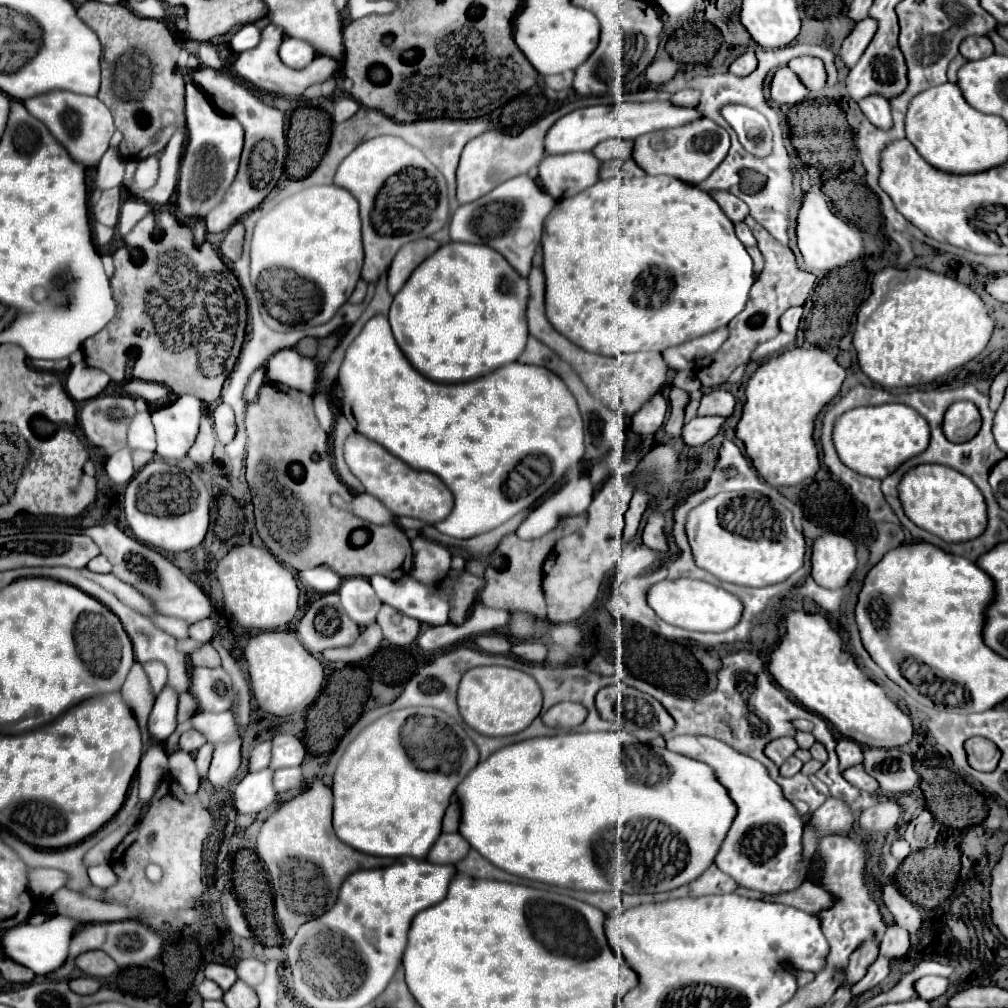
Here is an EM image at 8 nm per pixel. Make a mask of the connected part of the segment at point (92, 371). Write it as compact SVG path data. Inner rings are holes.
M78 362L72 366L68 374L66 390L74 400L84 402L102 394L108 384L110 384L110 376L106 372L98 368L90 368L86 362Z

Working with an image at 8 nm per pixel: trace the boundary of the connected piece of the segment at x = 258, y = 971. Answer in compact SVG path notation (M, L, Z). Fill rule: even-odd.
M246 958L246 960L238 960L236 962L236 974L240 980L248 982L250 986L256 986L264 980L264 964L256 958Z

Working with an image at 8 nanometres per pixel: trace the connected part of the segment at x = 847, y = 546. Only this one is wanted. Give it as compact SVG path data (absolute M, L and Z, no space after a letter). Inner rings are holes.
M824 532L812 544L812 578L824 588L842 588L852 578L858 562L854 544L836 532Z

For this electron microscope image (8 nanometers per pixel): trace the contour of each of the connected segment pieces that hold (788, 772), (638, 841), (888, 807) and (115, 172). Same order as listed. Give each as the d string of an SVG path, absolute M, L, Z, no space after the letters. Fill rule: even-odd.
M790 756L790 758L780 766L780 774L782 774L782 776L794 776L794 774L800 772L800 768L802 768L802 760L798 760L796 756Z
M586 732L586 734L556 734L556 736L544 736L544 738L530 738L516 744L510 744L506 748L500 748L496 754L490 754L484 762L478 762L472 768L472 774L466 774L464 782L456 786L456 796L460 802L462 818L460 818L460 834L468 840L468 844L478 850L484 858L488 858L498 868L530 878L540 880L548 884L558 886L572 886L576 890L588 890L588 892L608 892L608 890L622 890L622 892L664 892L678 886L684 886L692 880L696 880L712 862L714 856L736 816L736 806L730 800L726 788L716 780L712 768L704 762L692 760L688 756L668 752L666 748L656 748L650 744L638 742L628 732ZM676 836L676 862L670 854L666 854L670 840Z
M894 800L878 802L860 814L860 826L866 832L888 832L896 826L900 818L900 806Z
M110 148L98 164L96 188L98 190L110 190L112 186L122 186L124 164L126 164L126 160L122 158L122 154L116 148Z

